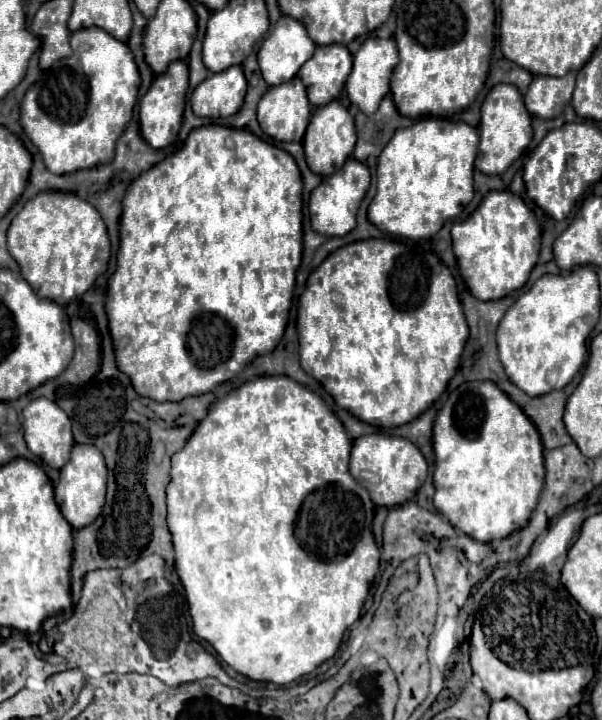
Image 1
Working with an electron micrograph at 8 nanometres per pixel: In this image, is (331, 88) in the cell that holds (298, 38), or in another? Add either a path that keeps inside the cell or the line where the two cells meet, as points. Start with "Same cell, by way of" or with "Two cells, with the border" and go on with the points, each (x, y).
Two cells, with the border (298, 75), (301, 66), (313, 56), (316, 45)

